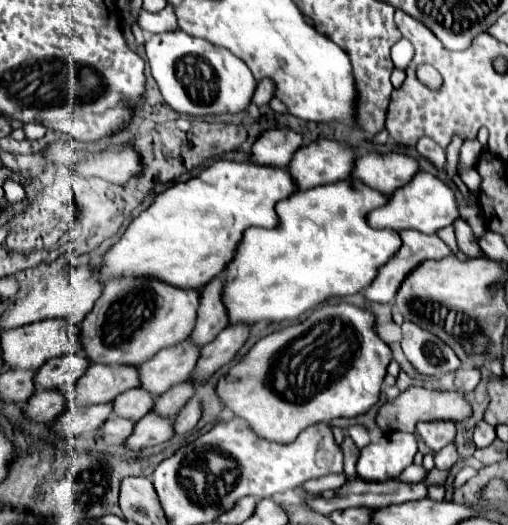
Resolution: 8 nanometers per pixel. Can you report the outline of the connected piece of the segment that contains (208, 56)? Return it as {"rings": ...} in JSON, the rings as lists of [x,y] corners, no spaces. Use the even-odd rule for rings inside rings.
{"rings":[[[182,30],[154,34],[146,40],[146,56],[164,100],[180,114],[202,118],[206,114],[240,112],[250,104],[256,88],[252,72],[238,56]]]}

